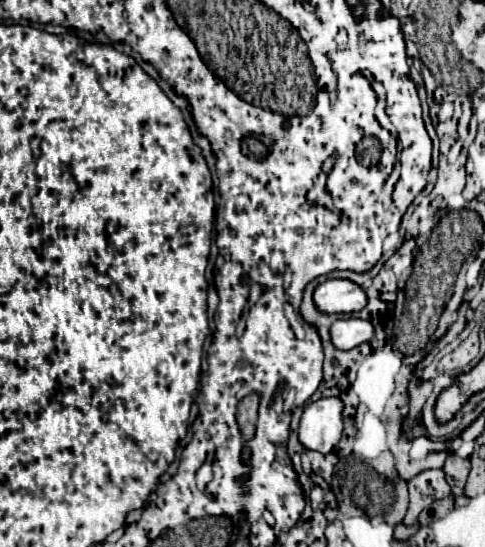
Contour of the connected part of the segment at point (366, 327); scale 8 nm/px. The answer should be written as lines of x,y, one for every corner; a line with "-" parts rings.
362,318
336,320
330,328
330,336
338,350
350,350
350,348
360,346
362,342
372,340
374,326
372,326
372,322
362,320

